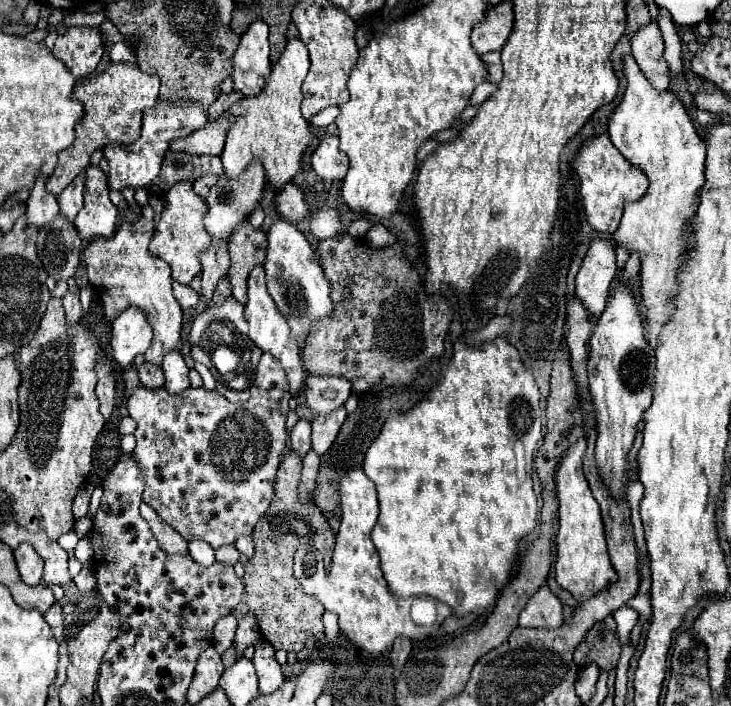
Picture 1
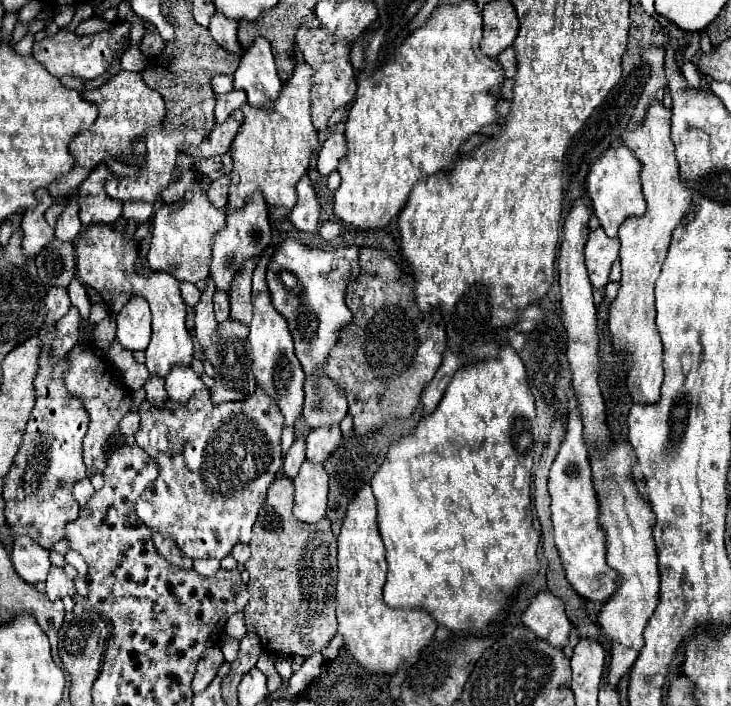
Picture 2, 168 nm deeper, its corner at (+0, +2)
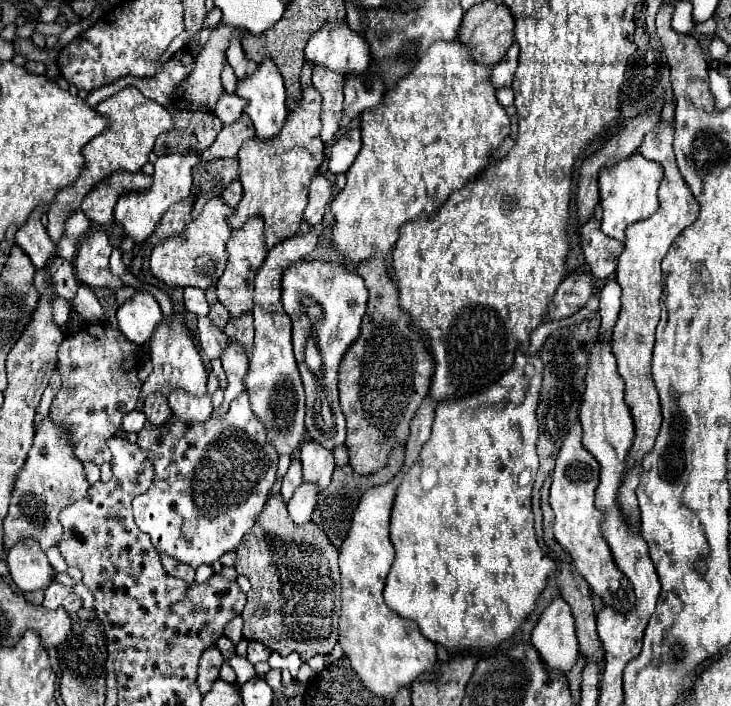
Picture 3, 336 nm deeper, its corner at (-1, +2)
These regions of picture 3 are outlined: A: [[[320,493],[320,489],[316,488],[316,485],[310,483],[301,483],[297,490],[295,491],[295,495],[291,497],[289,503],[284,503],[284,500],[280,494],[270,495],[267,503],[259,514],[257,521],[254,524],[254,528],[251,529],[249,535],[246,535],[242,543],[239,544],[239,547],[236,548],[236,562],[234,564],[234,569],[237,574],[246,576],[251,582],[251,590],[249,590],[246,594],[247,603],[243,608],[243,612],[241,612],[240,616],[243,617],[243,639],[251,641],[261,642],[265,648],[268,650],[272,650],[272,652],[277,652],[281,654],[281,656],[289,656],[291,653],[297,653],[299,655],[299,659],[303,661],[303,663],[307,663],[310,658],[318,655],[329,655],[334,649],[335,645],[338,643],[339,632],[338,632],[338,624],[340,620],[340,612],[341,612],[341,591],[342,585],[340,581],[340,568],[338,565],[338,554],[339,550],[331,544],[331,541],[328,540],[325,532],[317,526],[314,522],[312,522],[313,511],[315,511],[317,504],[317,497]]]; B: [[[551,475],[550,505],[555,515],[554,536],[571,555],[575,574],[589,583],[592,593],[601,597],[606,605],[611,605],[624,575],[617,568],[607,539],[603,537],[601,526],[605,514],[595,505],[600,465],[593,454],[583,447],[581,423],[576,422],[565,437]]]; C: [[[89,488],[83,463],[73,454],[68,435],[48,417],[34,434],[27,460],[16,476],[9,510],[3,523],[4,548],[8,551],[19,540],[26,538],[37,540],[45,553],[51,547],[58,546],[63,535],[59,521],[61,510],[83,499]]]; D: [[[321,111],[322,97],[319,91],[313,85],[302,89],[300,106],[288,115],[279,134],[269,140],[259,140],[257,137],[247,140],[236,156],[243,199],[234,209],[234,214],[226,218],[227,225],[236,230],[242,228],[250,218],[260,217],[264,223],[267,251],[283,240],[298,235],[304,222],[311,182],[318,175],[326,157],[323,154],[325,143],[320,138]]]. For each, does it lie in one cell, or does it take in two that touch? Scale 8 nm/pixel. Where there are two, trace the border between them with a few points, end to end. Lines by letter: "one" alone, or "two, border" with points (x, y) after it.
A: two, border (287, 503), (288, 515), (296, 523), (311, 522)
B: one
C: one
D: one

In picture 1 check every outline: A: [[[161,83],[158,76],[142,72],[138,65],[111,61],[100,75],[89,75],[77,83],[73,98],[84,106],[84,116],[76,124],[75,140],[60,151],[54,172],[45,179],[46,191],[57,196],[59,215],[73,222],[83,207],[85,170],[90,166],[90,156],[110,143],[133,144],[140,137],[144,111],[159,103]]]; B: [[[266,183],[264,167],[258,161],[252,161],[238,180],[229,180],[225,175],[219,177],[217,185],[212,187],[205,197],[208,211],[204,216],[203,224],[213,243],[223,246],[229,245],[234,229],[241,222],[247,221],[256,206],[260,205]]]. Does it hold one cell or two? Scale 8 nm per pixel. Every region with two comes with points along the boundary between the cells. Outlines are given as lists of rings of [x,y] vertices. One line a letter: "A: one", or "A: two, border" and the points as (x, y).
A: two, border (84, 172), (82, 171), (57, 197)
B: one

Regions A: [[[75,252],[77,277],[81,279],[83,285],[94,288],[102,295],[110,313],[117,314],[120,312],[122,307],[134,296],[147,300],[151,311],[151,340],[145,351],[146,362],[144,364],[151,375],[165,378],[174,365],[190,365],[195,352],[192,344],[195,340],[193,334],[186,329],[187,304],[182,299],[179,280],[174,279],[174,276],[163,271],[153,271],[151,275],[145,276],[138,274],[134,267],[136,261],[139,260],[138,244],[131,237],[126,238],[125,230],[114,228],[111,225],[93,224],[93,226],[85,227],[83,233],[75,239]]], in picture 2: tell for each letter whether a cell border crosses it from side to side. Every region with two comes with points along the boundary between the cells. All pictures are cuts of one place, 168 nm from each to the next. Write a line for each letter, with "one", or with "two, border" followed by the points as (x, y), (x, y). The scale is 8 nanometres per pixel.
A: one

